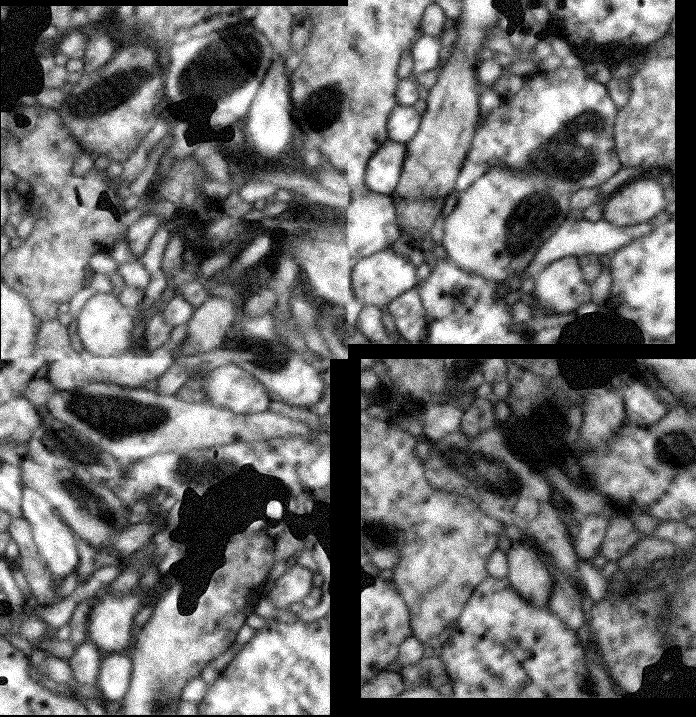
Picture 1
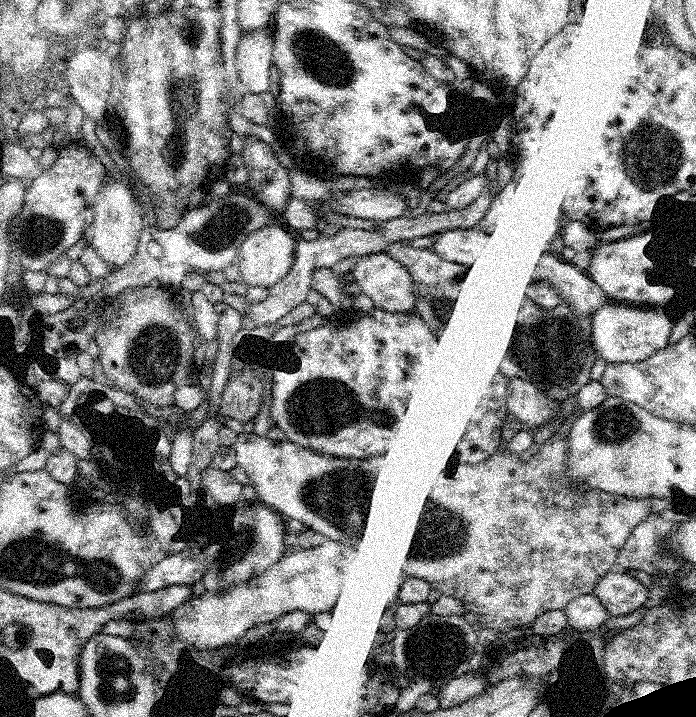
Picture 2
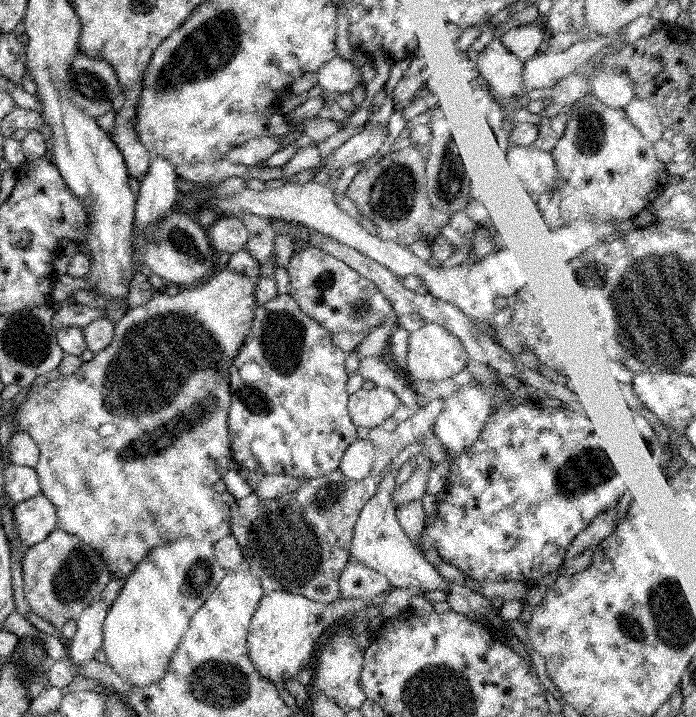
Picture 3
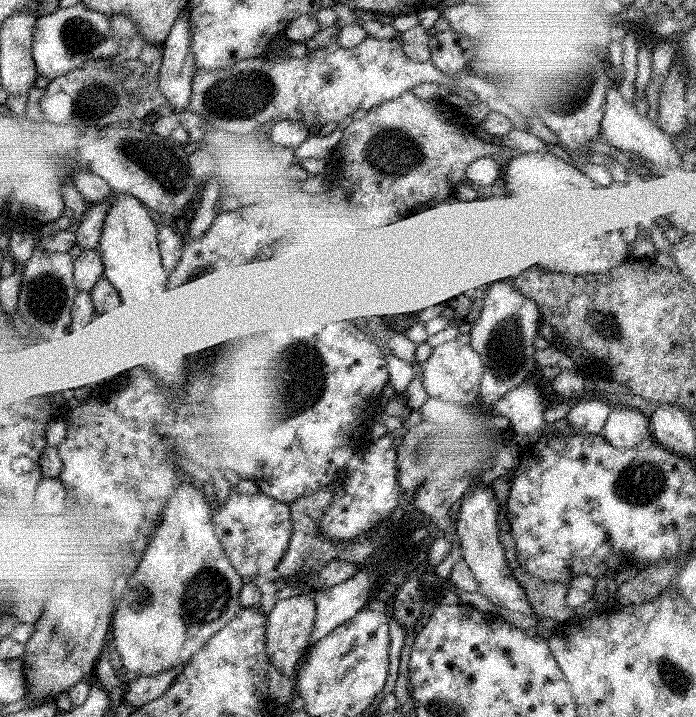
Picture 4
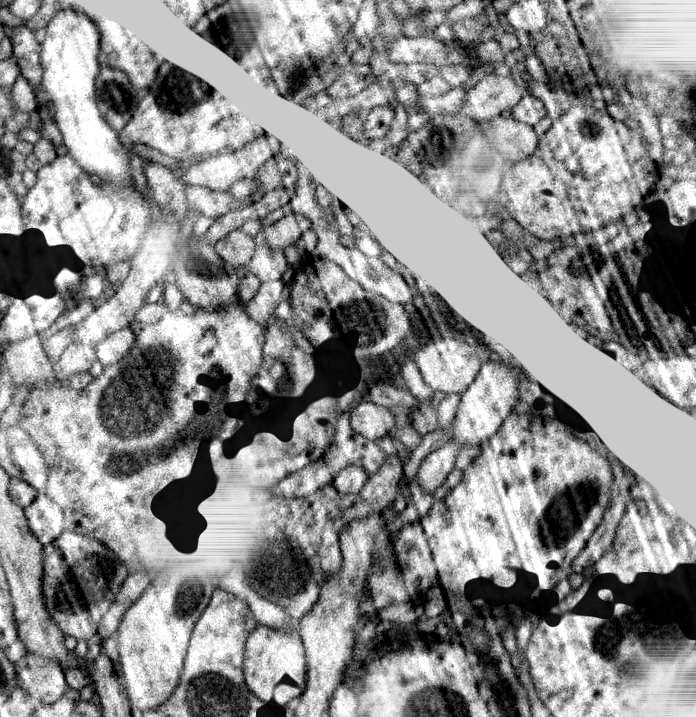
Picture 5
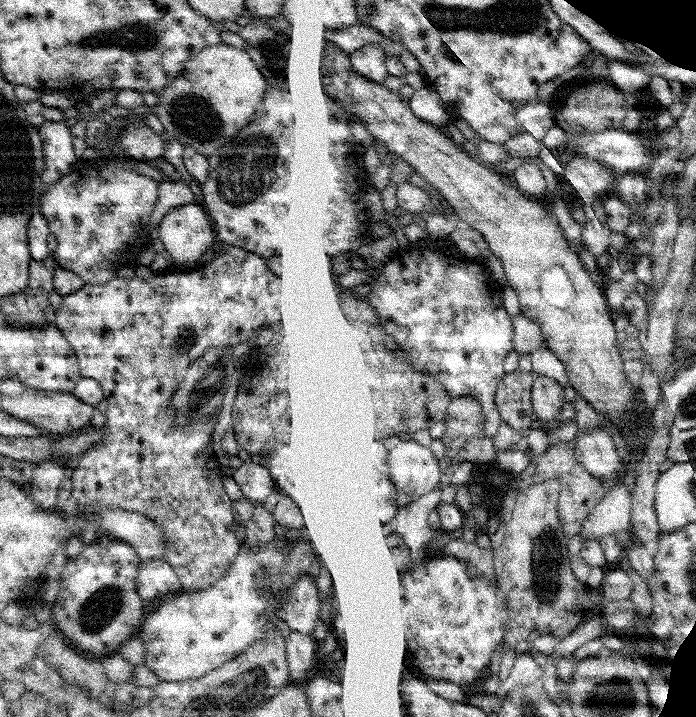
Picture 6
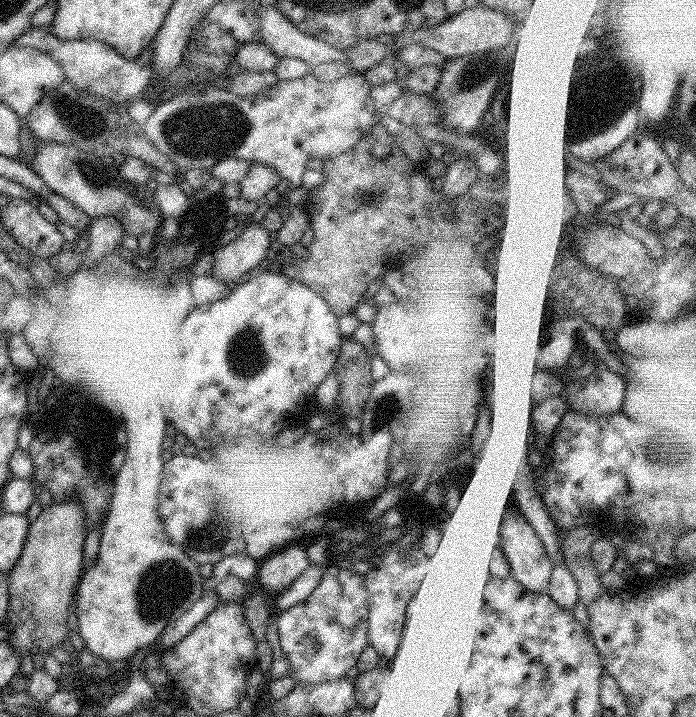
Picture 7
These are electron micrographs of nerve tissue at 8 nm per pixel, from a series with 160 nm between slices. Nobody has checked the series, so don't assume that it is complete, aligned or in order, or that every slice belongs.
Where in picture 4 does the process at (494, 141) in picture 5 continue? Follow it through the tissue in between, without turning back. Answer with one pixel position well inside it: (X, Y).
(544, 185)

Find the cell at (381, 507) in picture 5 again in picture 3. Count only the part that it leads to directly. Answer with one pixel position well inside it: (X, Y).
(386, 444)

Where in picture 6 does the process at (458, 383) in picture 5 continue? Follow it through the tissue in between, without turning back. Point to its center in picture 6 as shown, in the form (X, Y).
(414, 470)

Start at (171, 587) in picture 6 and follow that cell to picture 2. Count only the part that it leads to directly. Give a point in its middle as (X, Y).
(254, 55)

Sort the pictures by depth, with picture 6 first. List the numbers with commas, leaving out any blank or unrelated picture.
6, 1, 7, 4, 2, 3, 5

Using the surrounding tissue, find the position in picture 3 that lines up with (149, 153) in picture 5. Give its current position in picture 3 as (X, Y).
(133, 149)

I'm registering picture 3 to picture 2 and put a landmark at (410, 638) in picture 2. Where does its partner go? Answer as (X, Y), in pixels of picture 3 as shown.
(48, 321)

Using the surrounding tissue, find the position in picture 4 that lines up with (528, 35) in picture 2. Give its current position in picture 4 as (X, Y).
(592, 684)

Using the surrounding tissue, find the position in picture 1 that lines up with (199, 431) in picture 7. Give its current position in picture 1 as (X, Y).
(578, 53)

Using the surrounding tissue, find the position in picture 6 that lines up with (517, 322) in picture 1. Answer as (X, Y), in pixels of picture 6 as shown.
(104, 76)

